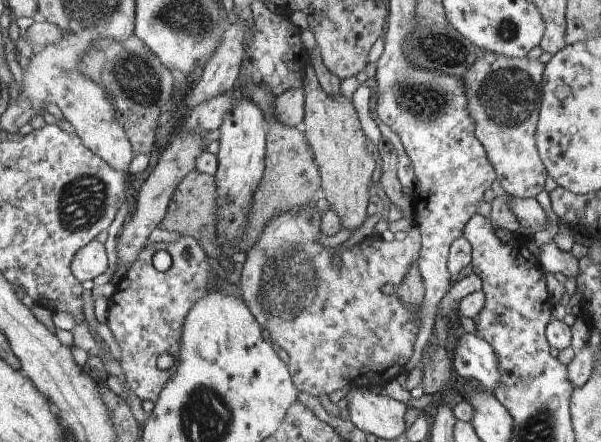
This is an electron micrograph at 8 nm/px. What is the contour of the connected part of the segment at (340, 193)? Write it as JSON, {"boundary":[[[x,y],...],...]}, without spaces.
{"boundary":[[[312,64],[306,66],[303,89],[306,99],[305,135],[321,172],[321,195],[327,199],[329,208],[341,216],[343,228],[352,232],[368,218],[366,208],[371,202],[370,187],[374,184],[372,176],[376,170],[372,145],[362,131],[353,99],[341,93],[331,95],[326,91]]]}

